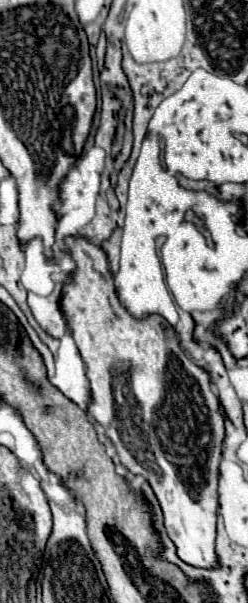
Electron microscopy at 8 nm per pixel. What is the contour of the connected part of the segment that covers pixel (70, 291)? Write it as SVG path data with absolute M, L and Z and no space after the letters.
M77 236L67 238L77 268L73 282L63 286L61 310L69 322L71 336L87 364L87 378L91 382L89 416L105 428L105 436L113 442L119 462L135 476L143 476L161 506L167 536L175 544L177 556L197 568L217 568L219 556L215 552L217 536L217 508L219 508L219 462L221 442L225 436L223 414L219 400L209 382L209 374L199 368L179 346L179 338L171 338L171 326L159 316L143 320L133 318L119 302L113 278L109 274L107 254L89 240Z

